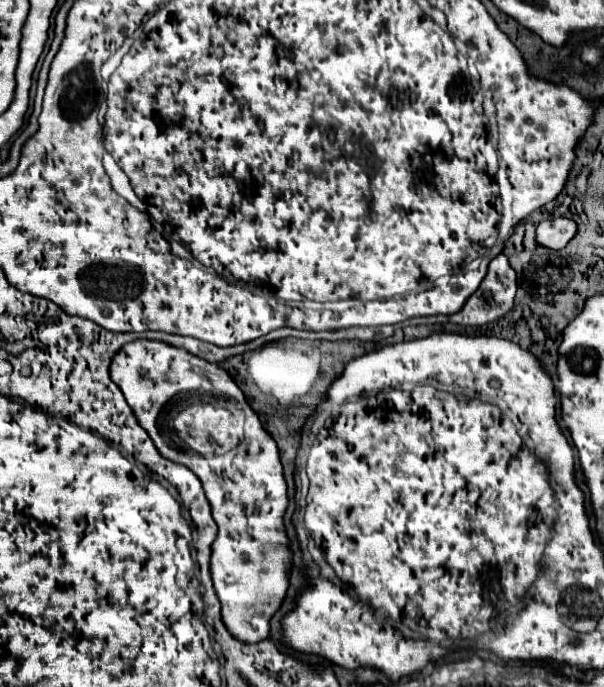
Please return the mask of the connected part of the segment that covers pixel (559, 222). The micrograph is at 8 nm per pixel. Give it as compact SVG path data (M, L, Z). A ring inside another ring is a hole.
M557 217L543 221L537 227L537 243L549 249L563 249L577 235L577 223L567 217Z

